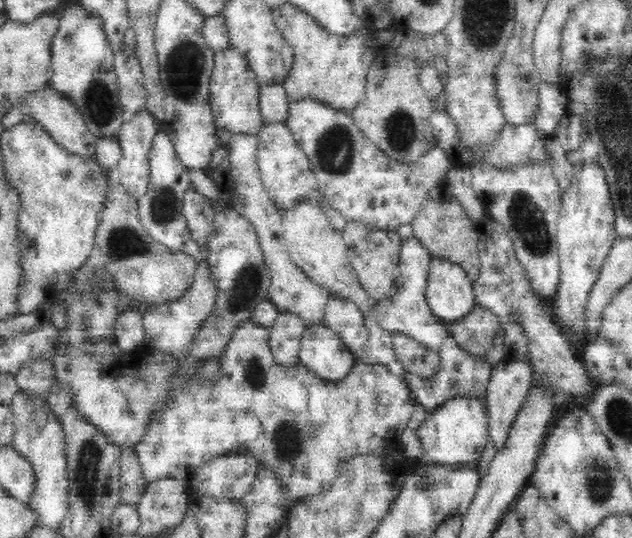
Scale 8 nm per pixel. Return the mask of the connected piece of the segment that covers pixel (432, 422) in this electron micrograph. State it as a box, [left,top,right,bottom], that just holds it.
[421,398,490,465]

